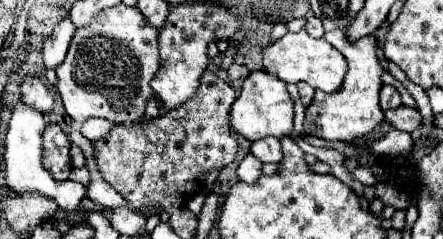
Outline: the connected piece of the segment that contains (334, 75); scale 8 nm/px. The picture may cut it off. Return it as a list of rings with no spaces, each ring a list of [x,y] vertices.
[[[306,31],[298,33],[286,33],[280,41],[268,45],[262,51],[264,57],[264,69],[276,77],[280,77],[286,83],[300,83],[306,81],[314,89],[322,89],[324,93],[334,93],[340,89],[344,75],[348,71],[346,59],[340,51],[336,51],[328,41],[324,39],[312,39],[306,35]]]

